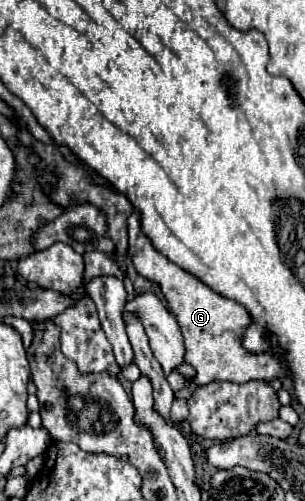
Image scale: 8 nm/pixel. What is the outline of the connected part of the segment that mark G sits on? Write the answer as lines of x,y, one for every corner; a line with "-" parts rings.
134,211
128,217
128,235
130,235
130,247
128,255
132,257
132,263
136,271
146,277
148,281
154,281
160,285
164,299
168,303
170,313
176,317
180,331
184,335
186,345
186,363
190,363
198,375
194,381
176,391
176,397
190,399
194,391
202,385
208,385
212,381
232,381
232,383
248,383
254,379
276,379
286,375
284,363
280,363
274,353
262,353
262,355
250,355
242,347
242,333
250,323
250,317
246,309
218,293
214,293
210,287
206,287
200,279
194,275
182,271
178,265
170,263
162,253
158,253
152,243
146,239
146,235
140,229
140,215

